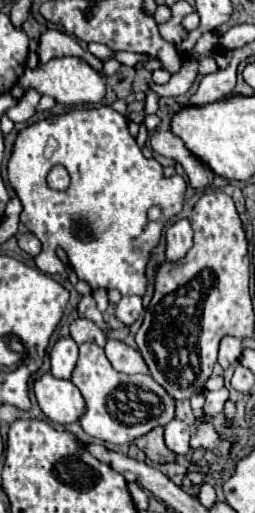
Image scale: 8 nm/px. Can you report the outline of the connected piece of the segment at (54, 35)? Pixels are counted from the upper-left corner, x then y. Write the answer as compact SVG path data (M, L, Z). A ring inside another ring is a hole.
M47 28L45 32L41 32L37 56L39 56L39 66L43 66L45 62L59 58L59 56L79 56L79 58L87 60L97 72L101 72L101 62L93 54L83 50L75 38L71 38L69 34L61 32L61 30L55 30L55 28Z

